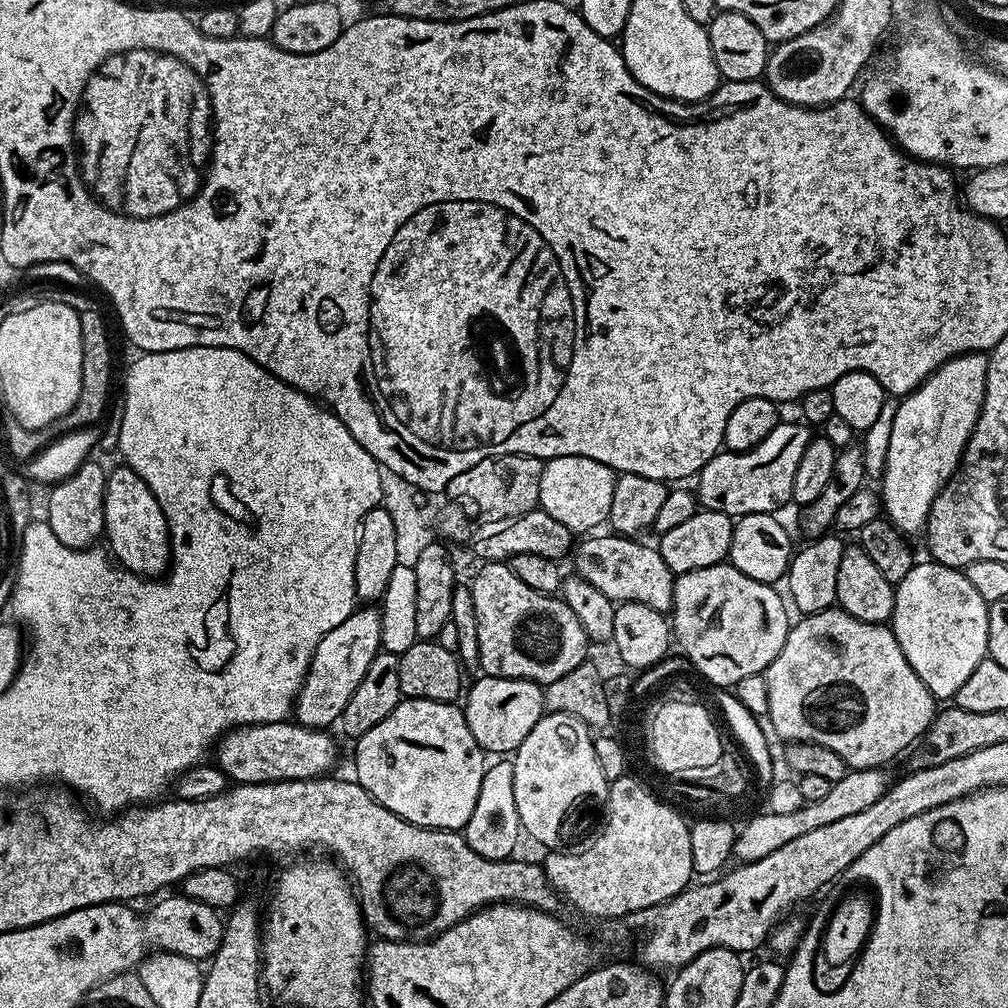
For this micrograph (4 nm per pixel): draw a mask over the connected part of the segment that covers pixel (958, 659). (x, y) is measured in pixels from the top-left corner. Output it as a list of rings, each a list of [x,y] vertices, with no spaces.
[[[927,562],[913,563],[910,574],[895,585],[896,597],[890,627],[896,636],[898,646],[902,646],[902,654],[906,654],[906,662],[922,678],[926,690],[936,697],[937,701],[951,701],[962,690],[962,682],[974,674],[974,670],[988,656],[988,603],[970,586],[963,571],[945,564]]]

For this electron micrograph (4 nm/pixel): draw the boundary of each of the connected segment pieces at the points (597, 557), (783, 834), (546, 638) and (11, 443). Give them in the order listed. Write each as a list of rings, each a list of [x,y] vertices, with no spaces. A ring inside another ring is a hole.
[[[592,534],[575,545],[574,557],[576,556],[575,575],[580,576],[586,582],[590,582],[590,586],[594,586],[596,590],[602,594],[606,594],[606,598],[610,598],[613,602],[621,604],[629,604],[630,602],[638,602],[639,604],[648,604],[654,610],[667,613],[672,606],[672,595],[674,594],[674,586],[676,585],[674,574],[666,566],[666,562],[662,558],[659,547],[648,544],[639,544],[641,541],[636,538],[629,538],[619,534],[607,534],[608,536],[596,536],[600,534]]]
[[[883,767],[879,768],[854,768],[845,774],[841,780],[832,781],[830,790],[818,802],[807,802],[803,808],[794,810],[794,814],[774,814],[761,811],[761,816],[748,820],[737,831],[736,848],[734,856],[737,861],[749,864],[758,858],[764,858],[766,854],[772,854],[778,850],[778,846],[786,846],[786,842],[792,842],[794,838],[802,838],[802,834],[810,834],[810,830],[818,830],[818,826],[827,826],[830,822],[839,822],[849,814],[858,814],[866,810],[882,794],[886,794],[890,777],[884,773]]]
[[[484,562],[479,565],[476,577],[470,580],[474,614],[477,616],[479,667],[486,676],[509,676],[515,680],[532,680],[547,686],[562,674],[570,674],[574,666],[585,663],[590,647],[586,630],[578,622],[578,614],[559,595],[539,592],[534,586],[526,586],[511,566],[504,562]]]
[[[99,307],[80,313],[80,325],[82,326],[82,390],[78,394],[78,402],[74,402],[72,409],[62,418],[58,418],[47,428],[39,430],[35,428],[23,428],[15,422],[9,423],[8,428],[8,452],[17,462],[28,460],[34,454],[38,454],[50,442],[54,442],[59,436],[70,434],[74,430],[82,430],[99,425],[104,411],[108,408],[108,395],[112,392],[112,340],[108,337],[108,324],[100,313]]]

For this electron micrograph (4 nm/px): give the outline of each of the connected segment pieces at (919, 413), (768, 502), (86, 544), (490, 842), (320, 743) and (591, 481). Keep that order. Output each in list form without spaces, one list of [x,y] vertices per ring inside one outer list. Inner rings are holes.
[[[965,352],[963,356],[955,356],[953,360],[946,361],[941,368],[931,372],[913,392],[909,392],[899,401],[878,491],[883,515],[899,532],[904,533],[905,537],[912,538],[915,532],[916,535],[923,533],[934,498],[959,469],[964,458],[964,448],[978,422],[978,414],[984,401],[987,373],[988,356],[985,353]]]
[[[781,422],[750,450],[717,452],[710,462],[706,462],[706,466],[702,466],[694,480],[699,507],[705,512],[721,512],[733,518],[763,512],[779,513],[779,508],[792,499],[794,473],[813,435],[813,429],[803,422]]]
[[[89,458],[74,474],[66,479],[59,480],[51,485],[48,496],[48,516],[46,523],[50,530],[54,530],[54,538],[62,542],[62,546],[71,548],[91,548],[104,535],[104,491],[108,481],[106,468],[96,461],[96,458]]]
[[[500,758],[496,764],[492,763],[485,769],[482,778],[478,800],[475,803],[474,814],[468,819],[466,827],[462,829],[464,841],[476,854],[491,861],[509,859],[522,837],[520,819],[518,818],[517,802],[514,797],[514,766],[512,760]]]
[[[279,720],[273,724],[246,724],[220,737],[214,748],[214,760],[236,784],[314,780],[331,773],[336,764],[336,744],[328,735],[327,731],[305,728],[299,722],[288,720]]]
[[[559,456],[547,461],[542,470],[539,507],[550,514],[550,518],[558,518],[558,522],[562,522],[562,526],[569,528],[572,533],[591,533],[608,519],[610,502],[614,502],[616,477],[617,473],[610,466],[594,462],[594,458]]]

